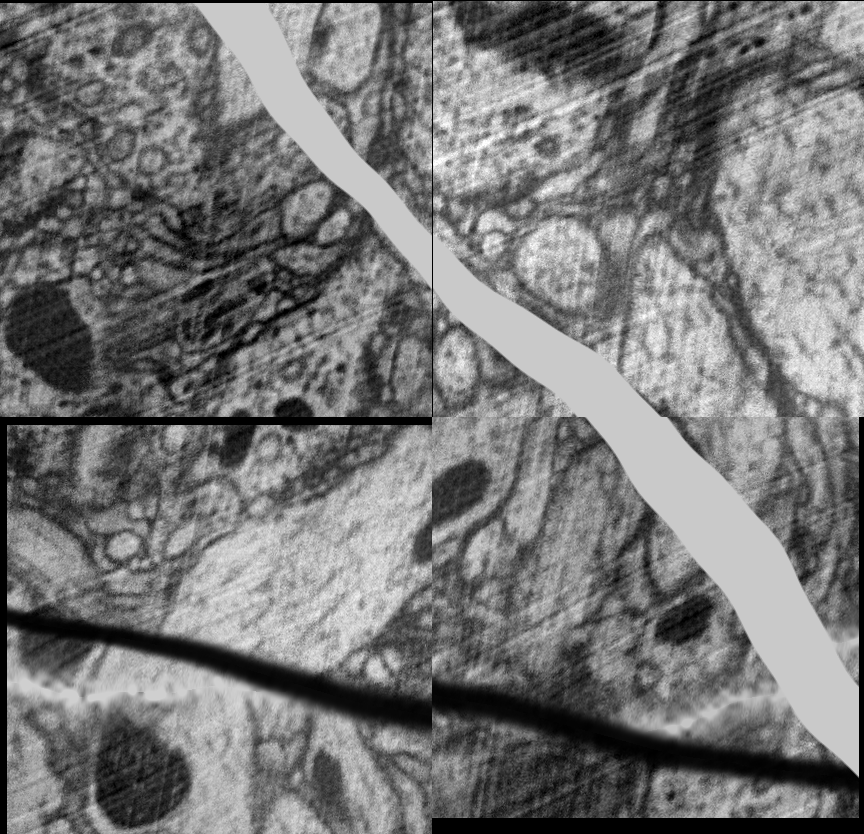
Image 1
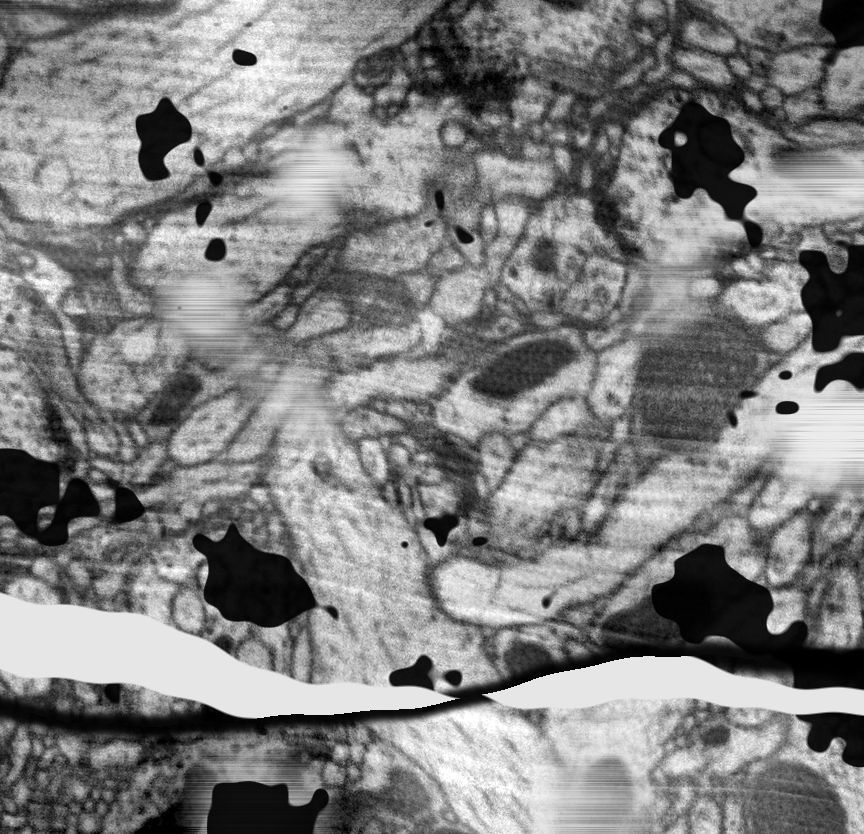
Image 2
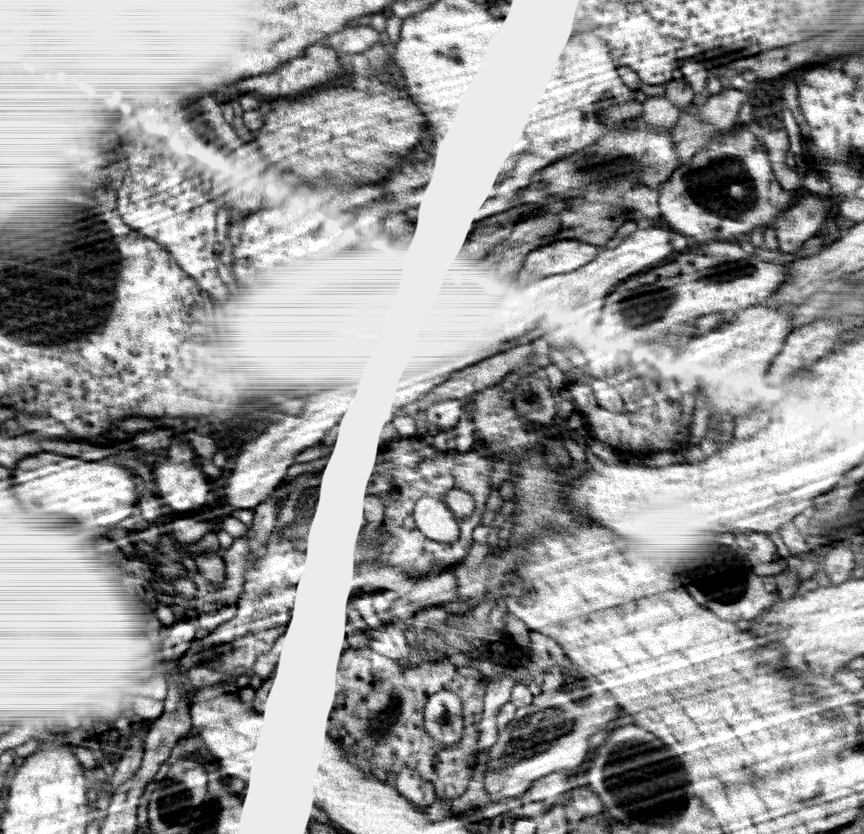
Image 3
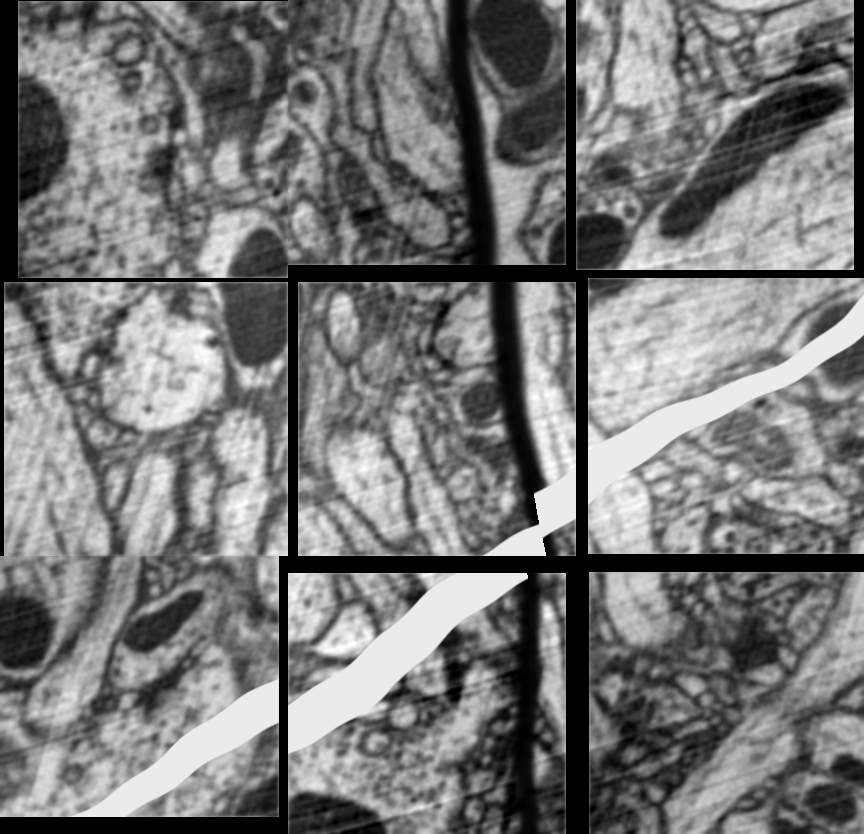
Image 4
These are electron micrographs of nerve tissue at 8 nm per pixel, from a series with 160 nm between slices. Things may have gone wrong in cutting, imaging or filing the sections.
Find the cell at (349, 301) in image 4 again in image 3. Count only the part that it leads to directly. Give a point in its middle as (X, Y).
(567, 256)

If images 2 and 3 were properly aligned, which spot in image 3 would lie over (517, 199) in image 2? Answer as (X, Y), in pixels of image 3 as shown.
(685, 134)

